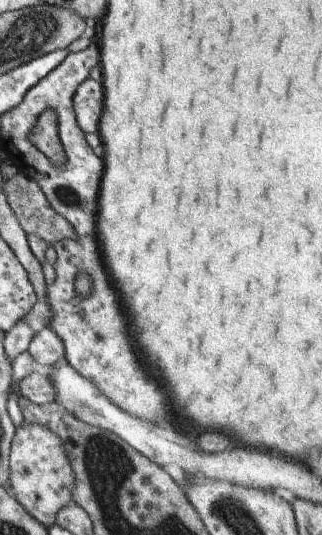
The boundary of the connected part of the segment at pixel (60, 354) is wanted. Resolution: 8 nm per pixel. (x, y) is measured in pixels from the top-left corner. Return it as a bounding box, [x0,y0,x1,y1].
[28,327,67,370]

